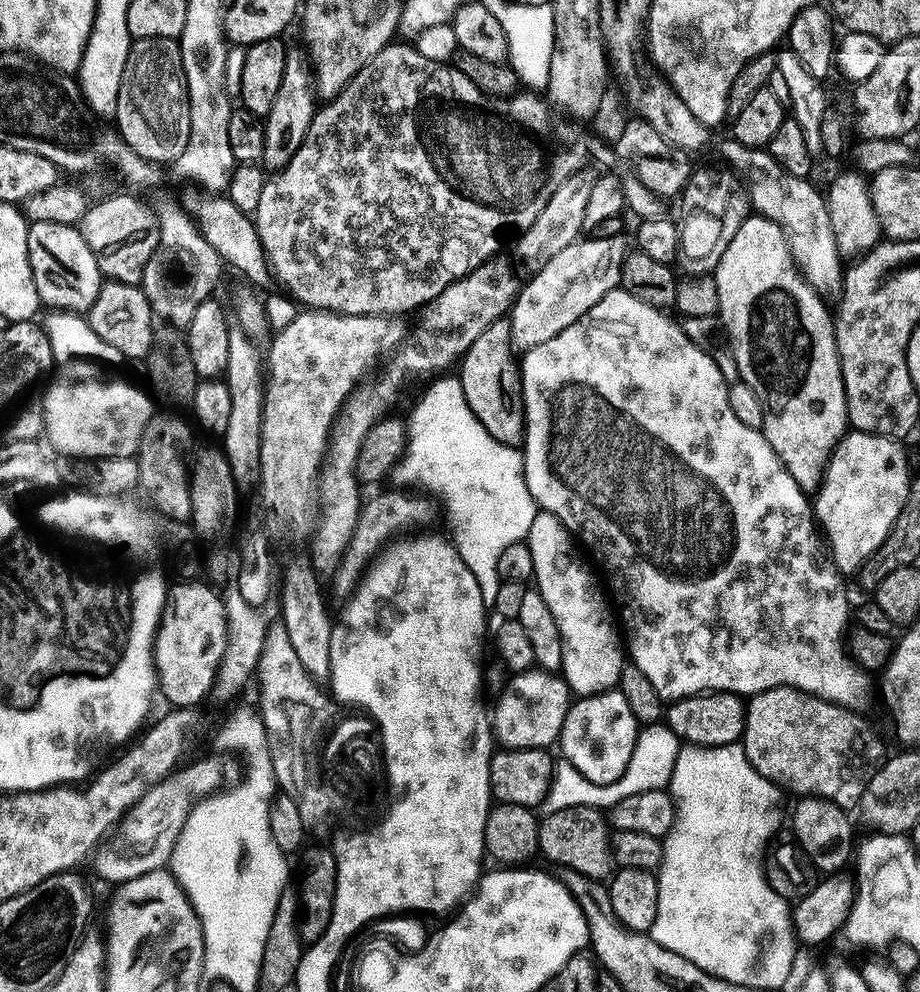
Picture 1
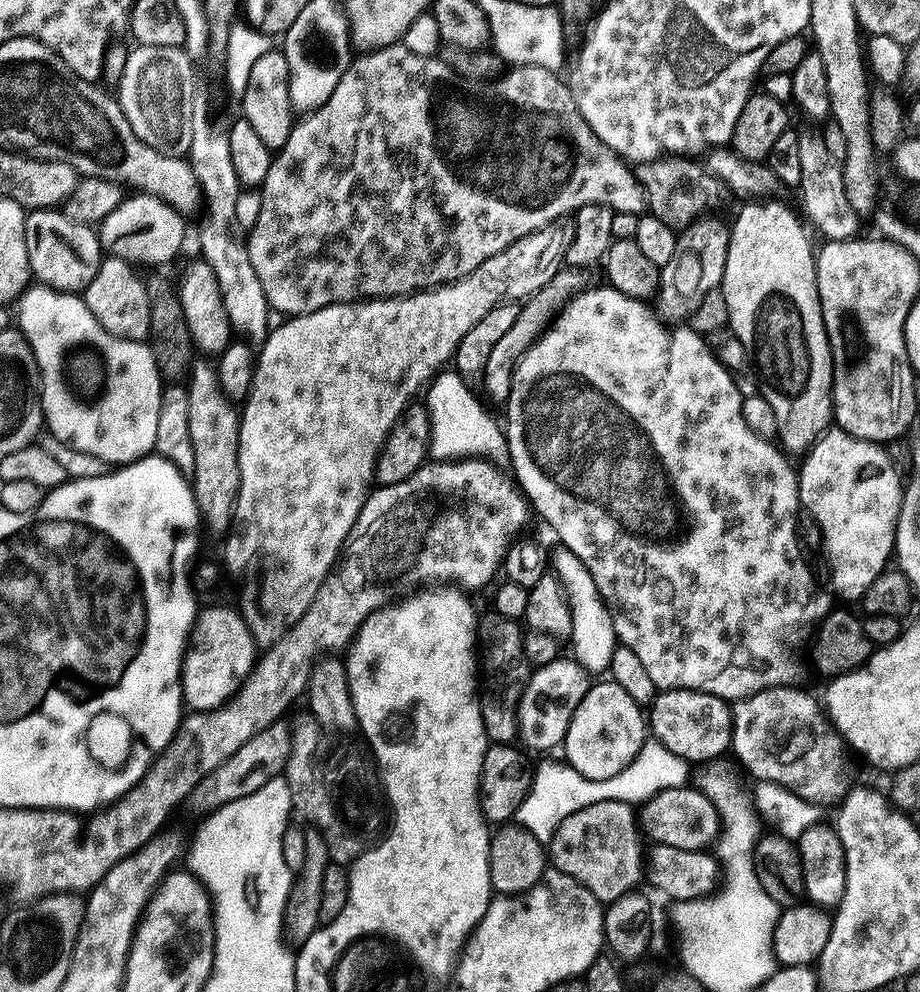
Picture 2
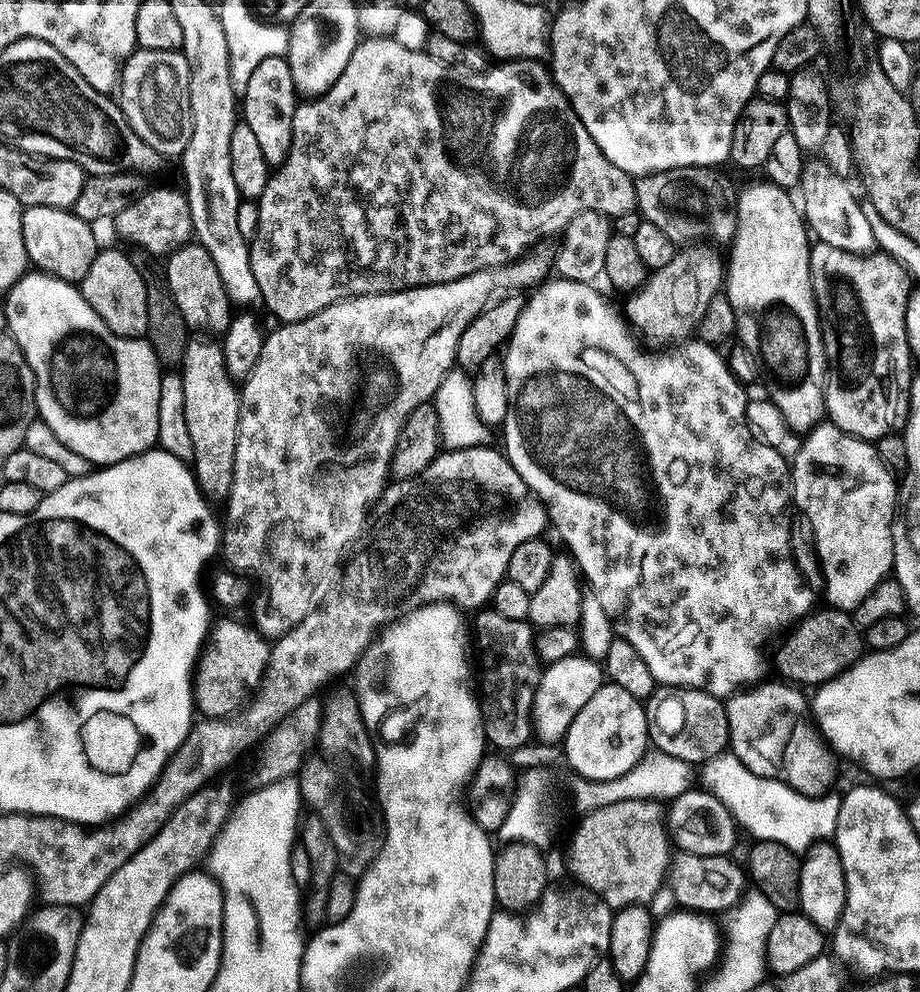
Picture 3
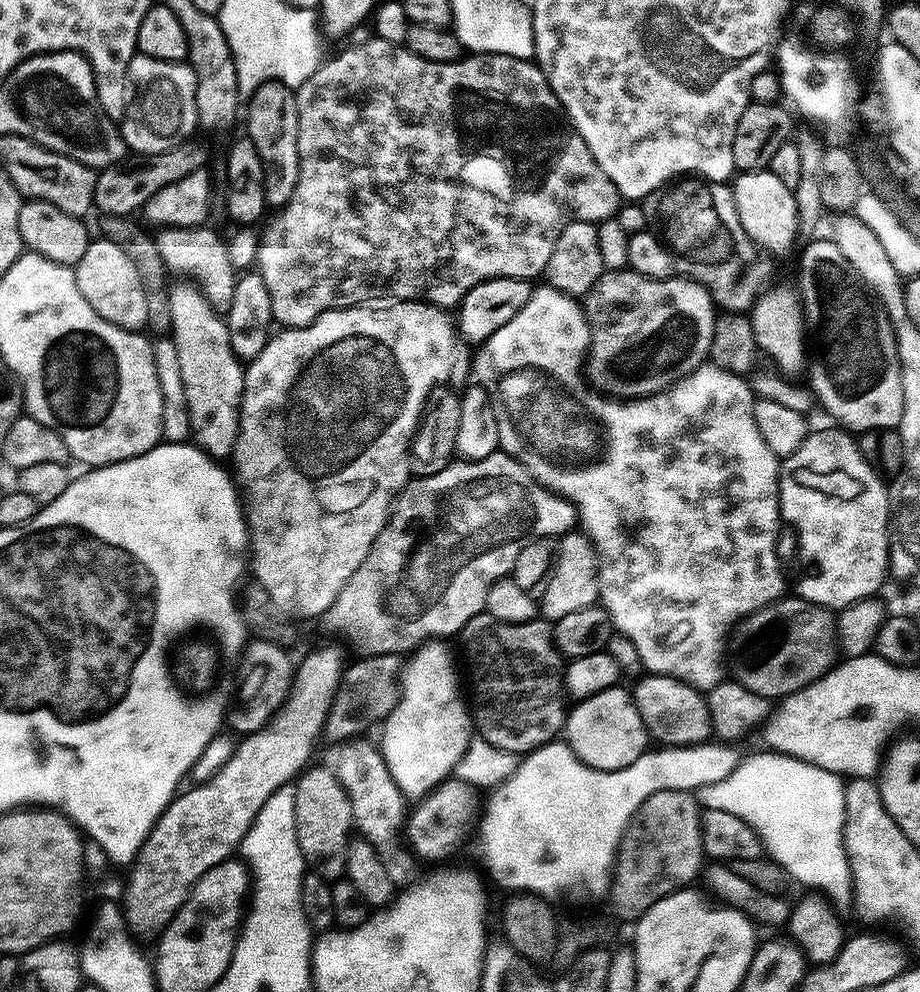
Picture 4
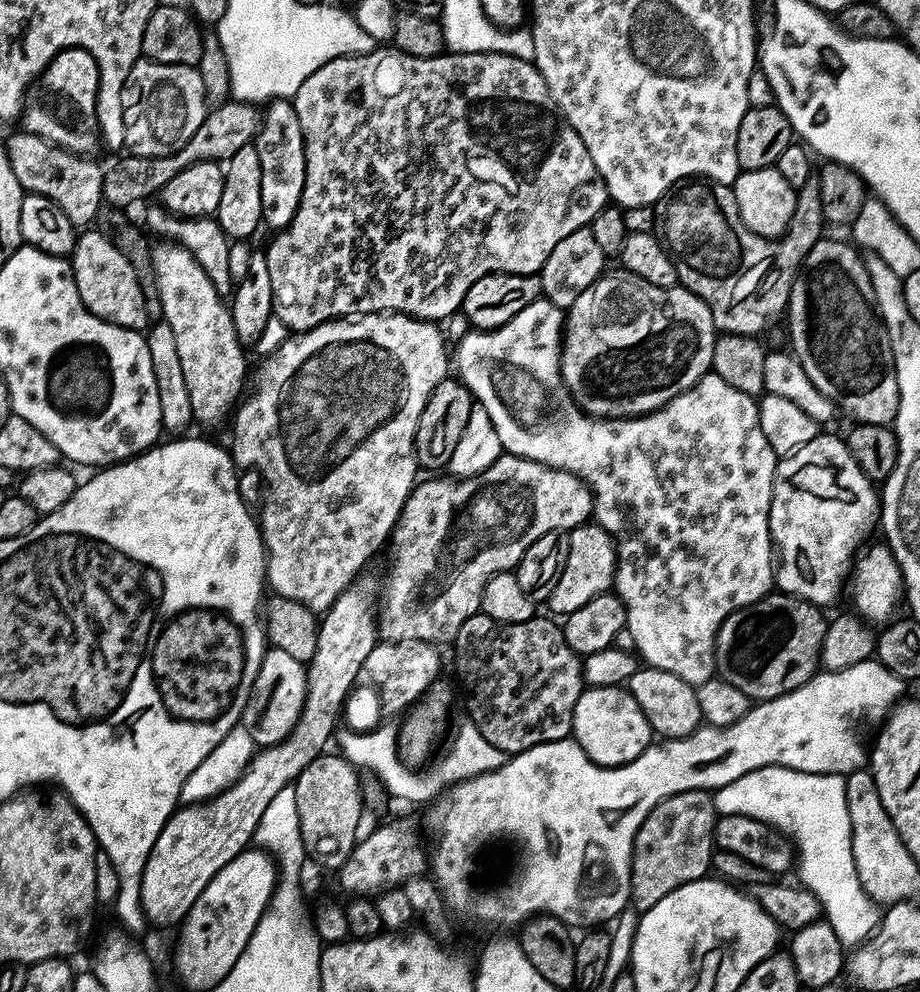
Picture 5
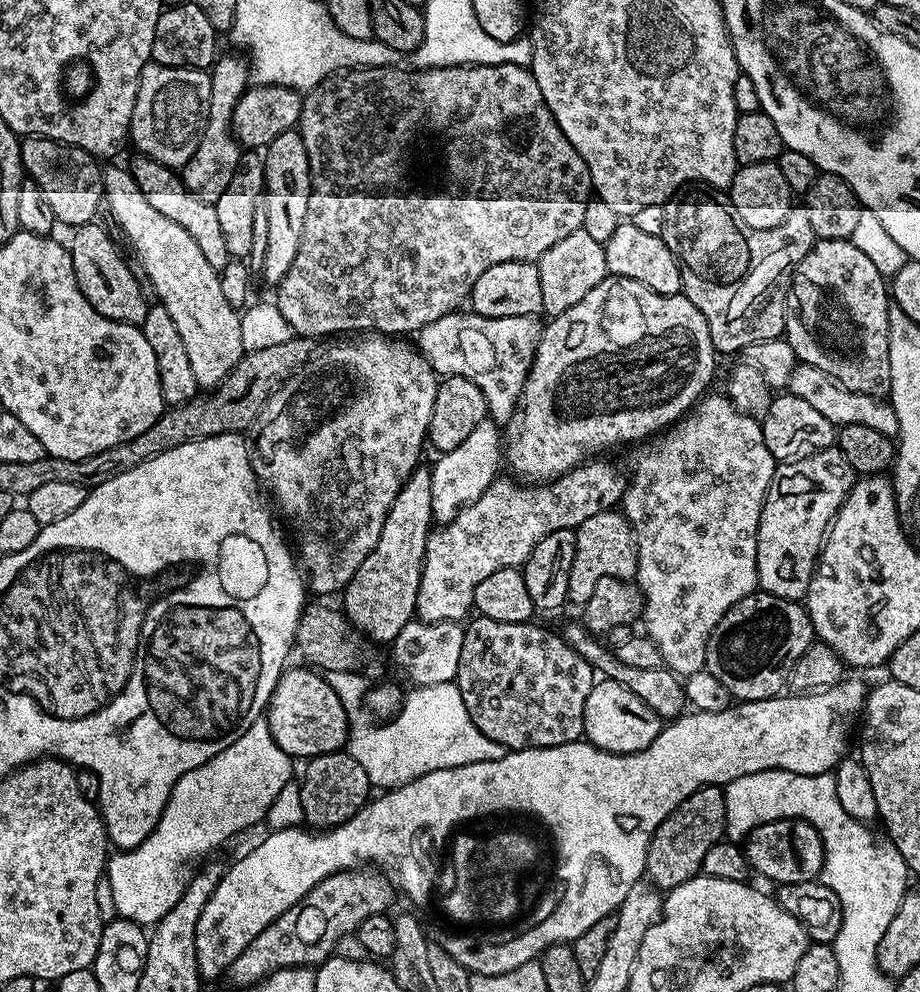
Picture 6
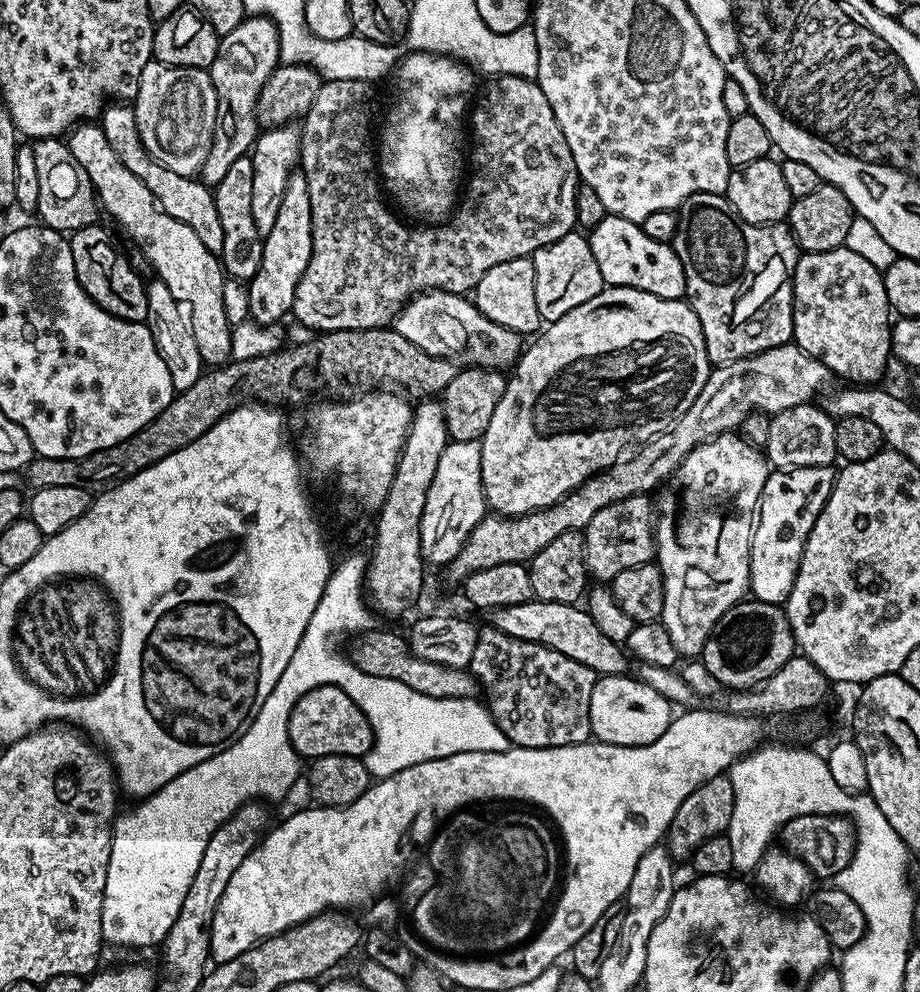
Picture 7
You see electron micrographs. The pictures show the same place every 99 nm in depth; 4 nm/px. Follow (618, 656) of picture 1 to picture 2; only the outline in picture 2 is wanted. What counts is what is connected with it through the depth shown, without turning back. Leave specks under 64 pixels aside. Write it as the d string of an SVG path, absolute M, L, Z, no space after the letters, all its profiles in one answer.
M560 546L557 549L556 553L551 553L550 568L563 589L564 599L572 615L571 655L585 672L607 673L614 650L618 647L616 631L612 625L612 613L600 596L600 590L596 587L590 570L586 570L583 562L569 548Z

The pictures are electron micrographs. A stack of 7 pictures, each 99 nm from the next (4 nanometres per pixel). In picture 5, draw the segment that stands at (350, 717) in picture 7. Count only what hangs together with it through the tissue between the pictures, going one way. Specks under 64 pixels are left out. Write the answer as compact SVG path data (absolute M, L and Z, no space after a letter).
M269 647L252 687L252 697L244 709L243 727L247 728L252 741L260 748L269 748L287 740L292 727L300 720L304 699L308 693L308 670L303 663L290 658L286 651Z

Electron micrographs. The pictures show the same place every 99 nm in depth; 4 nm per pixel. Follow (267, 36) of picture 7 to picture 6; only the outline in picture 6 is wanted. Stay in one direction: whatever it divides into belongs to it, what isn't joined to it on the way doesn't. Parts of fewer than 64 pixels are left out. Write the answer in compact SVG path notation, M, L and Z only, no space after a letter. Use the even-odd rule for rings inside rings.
M243 55L224 56L213 63L210 69L210 102L208 103L208 123L200 134L198 150L188 159L182 169L182 179L185 188L198 194L206 202L215 204L217 198L230 186L230 178L234 178L234 170L242 155L241 145L232 134L232 111L240 100L244 89L250 84L250 64ZM244 59L244 60L243 60Z

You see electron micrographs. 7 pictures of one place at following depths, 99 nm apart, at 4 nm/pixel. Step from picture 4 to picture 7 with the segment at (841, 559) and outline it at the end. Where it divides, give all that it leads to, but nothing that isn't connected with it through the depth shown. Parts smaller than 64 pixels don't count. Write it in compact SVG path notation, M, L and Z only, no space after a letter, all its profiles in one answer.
M806 466L769 471L766 486L760 495L760 507L754 520L750 546L751 595L767 604L783 605L794 586L804 543L810 530L830 498L836 472L831 467Z

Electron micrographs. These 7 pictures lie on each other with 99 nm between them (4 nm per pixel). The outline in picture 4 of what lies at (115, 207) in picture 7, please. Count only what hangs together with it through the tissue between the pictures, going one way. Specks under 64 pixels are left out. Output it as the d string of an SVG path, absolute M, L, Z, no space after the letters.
M194 286L173 287L169 291L172 315L171 339L176 341L178 366L182 366L182 386L186 386L186 402L194 443L201 452L216 462L231 457L240 433L240 400L244 396L242 361L230 346L228 325L209 307Z

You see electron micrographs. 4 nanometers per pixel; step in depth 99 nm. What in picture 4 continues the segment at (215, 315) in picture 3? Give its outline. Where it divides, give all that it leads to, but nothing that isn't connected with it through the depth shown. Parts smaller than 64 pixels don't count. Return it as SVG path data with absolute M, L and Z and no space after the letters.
M208 226L165 229L156 236L156 245L162 254L165 269L173 277L185 276L188 279L185 281L191 282L199 289L213 311L217 314L227 314L230 302L234 302L238 272L232 267L227 245L222 240L219 241Z

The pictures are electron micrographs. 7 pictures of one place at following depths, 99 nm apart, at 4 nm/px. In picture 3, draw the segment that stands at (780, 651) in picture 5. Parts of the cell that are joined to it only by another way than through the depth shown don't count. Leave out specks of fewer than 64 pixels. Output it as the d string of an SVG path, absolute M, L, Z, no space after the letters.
M817 607L815 610L809 612L808 615L795 621L794 627L791 629L793 632L781 642L780 649L776 652L777 670L784 675L781 677L785 681L791 682L793 685L805 686L804 684L812 684L811 686L819 686L827 684L829 680L840 675L847 668L851 668L865 651L864 637L861 629L856 627L855 619L843 608L823 607Z

